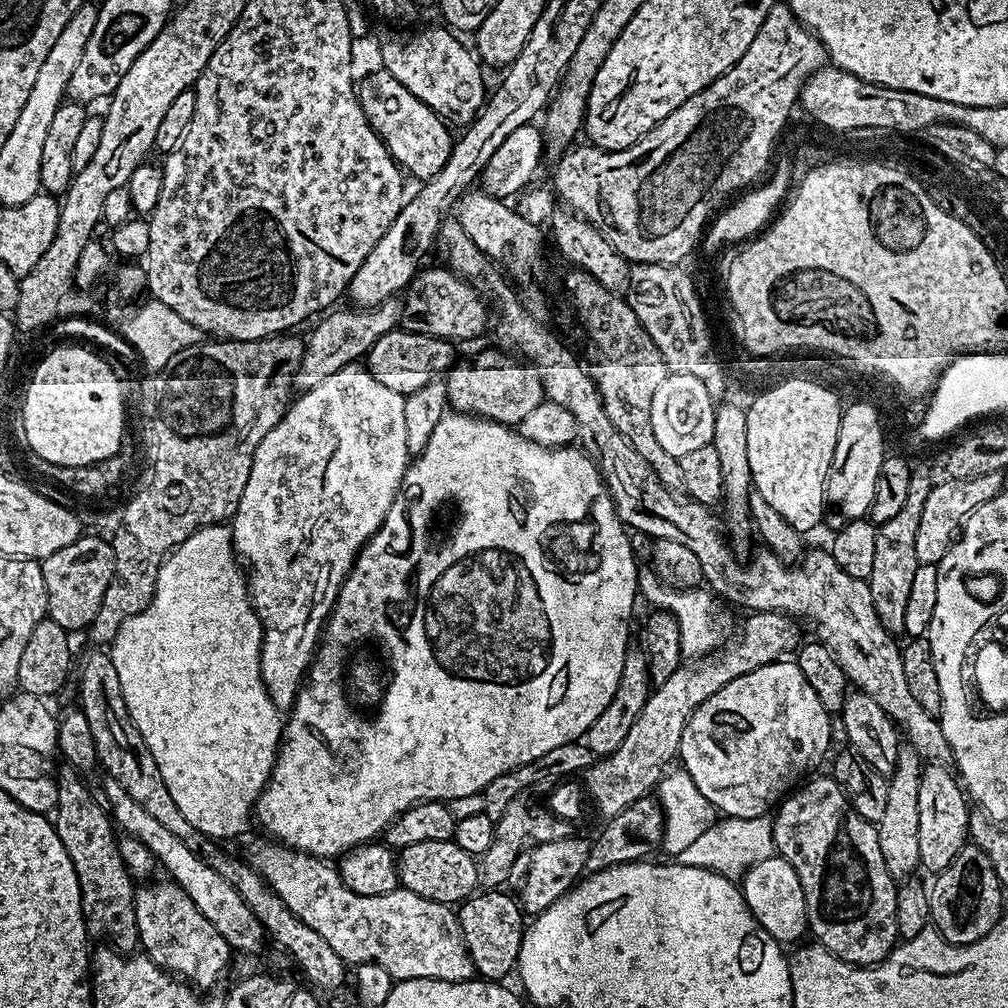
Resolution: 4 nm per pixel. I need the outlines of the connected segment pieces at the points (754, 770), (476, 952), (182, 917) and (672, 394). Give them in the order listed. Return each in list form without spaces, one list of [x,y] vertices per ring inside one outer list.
[[[781,658],[727,682],[694,709],[682,730],[678,760],[682,762],[683,771],[690,774],[691,781],[721,815],[756,818],[765,815],[770,804],[777,805],[827,754],[828,744],[833,743],[833,723],[833,717],[822,706],[818,694],[814,694],[810,682],[806,682],[806,674],[802,674],[791,659]]]
[[[480,890],[459,905],[458,915],[473,969],[485,980],[507,981],[507,976],[517,971],[516,963],[526,927],[526,917],[520,911],[517,897],[507,896],[504,890]]]
[[[168,878],[161,884],[152,883],[145,883],[145,888],[136,888],[136,925],[143,955],[149,956],[165,972],[171,972],[197,989],[214,987],[234,957],[233,948],[198,910],[184,889]]]
[[[669,372],[654,393],[654,402],[650,402],[650,422],[654,425],[654,439],[662,445],[662,450],[682,457],[711,444],[714,438],[714,422],[717,405],[714,397],[698,378],[691,374]]]

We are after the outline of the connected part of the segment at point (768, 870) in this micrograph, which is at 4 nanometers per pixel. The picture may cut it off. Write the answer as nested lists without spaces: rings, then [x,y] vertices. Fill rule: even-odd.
[[[779,854],[749,868],[742,877],[742,891],[754,918],[758,918],[760,925],[781,945],[788,946],[791,940],[802,939],[804,932],[806,936],[809,931],[806,894],[802,894],[802,882],[798,882],[798,870]]]

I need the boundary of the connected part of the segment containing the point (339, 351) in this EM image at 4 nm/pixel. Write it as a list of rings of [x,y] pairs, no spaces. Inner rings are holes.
[[[393,298],[376,308],[361,308],[351,310],[352,312],[329,311],[323,317],[325,320],[313,330],[312,337],[304,344],[304,357],[300,363],[300,371],[296,374],[295,387],[307,390],[318,386],[322,378],[330,378],[330,374],[342,370],[347,364],[357,363],[361,358],[367,357],[374,342],[378,342],[378,338],[382,338],[400,324],[401,307],[401,301]]]

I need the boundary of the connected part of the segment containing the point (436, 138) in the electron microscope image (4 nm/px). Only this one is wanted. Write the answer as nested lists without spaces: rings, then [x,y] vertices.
[[[383,70],[370,73],[361,84],[359,81],[358,95],[368,124],[375,128],[392,159],[409,177],[417,176],[417,181],[423,182],[440,173],[452,153],[454,136],[448,133],[449,125],[437,112],[414,98],[398,78]]]

